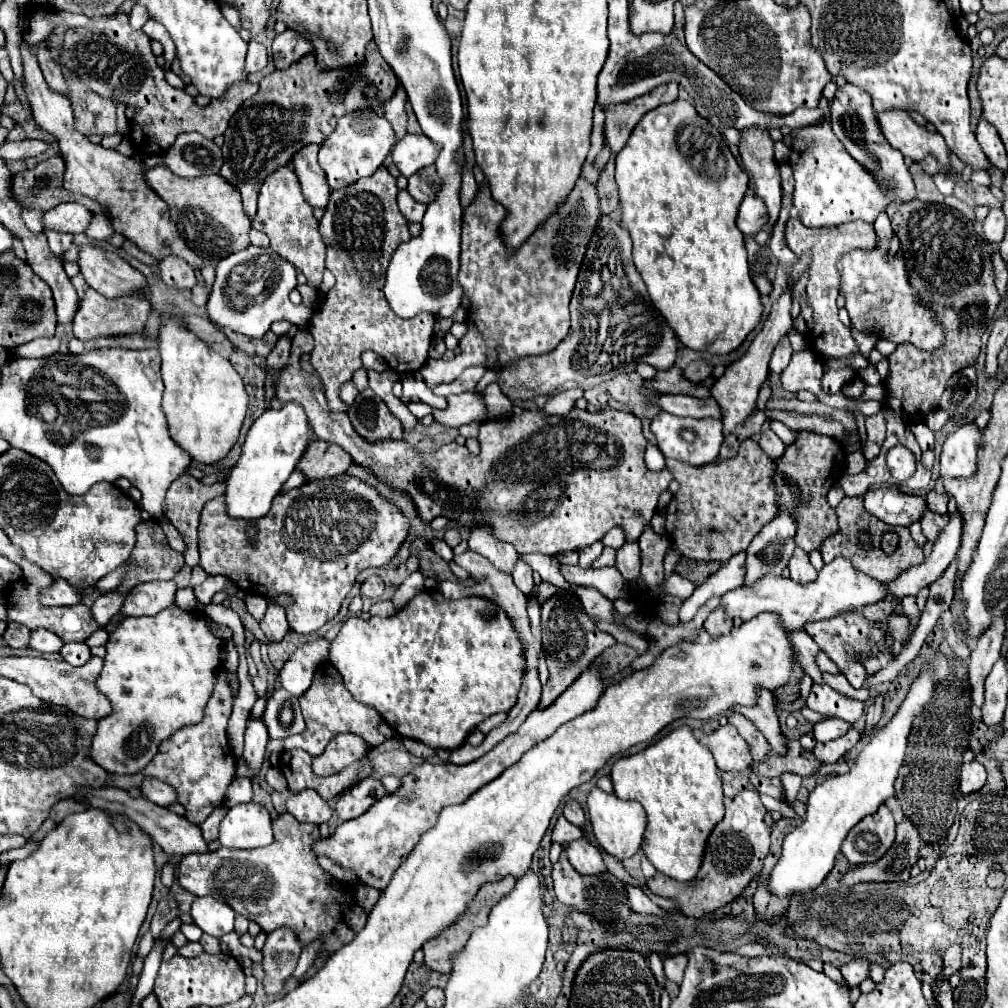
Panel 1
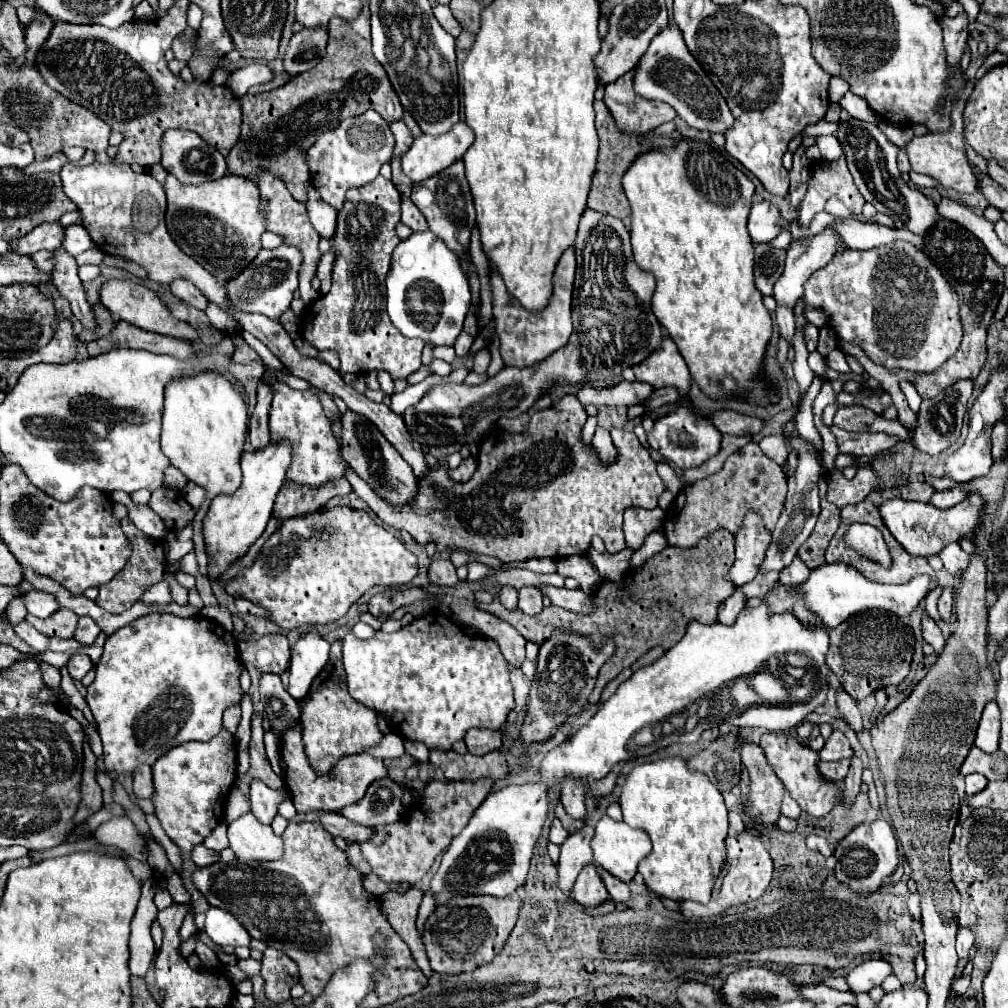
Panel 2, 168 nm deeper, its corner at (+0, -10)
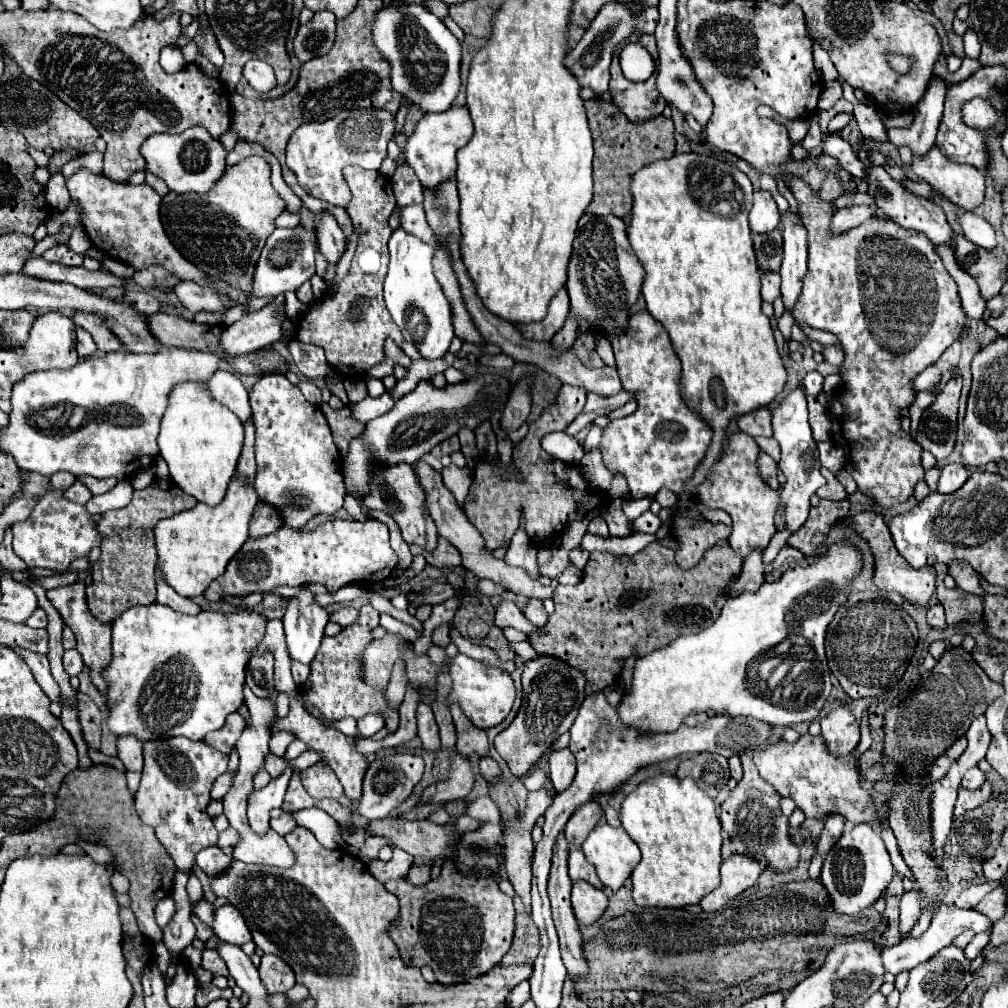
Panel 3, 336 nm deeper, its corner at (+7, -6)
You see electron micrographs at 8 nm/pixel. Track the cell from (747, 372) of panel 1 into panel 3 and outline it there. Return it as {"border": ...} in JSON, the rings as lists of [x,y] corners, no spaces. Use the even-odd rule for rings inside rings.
{"border":[[[851,205],[845,209],[839,209],[833,217],[831,217],[831,225],[829,225],[829,233],[831,235],[839,235],[845,233],[857,225],[863,225],[867,219],[871,219],[875,215],[875,209],[871,205]]]}

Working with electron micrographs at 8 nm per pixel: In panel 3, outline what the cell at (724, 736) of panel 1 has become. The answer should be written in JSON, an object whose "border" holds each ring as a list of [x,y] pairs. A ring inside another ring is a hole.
{"border":[[[699,753],[679,763],[677,777],[693,777],[697,785],[709,793],[709,797],[715,797],[717,791],[729,781],[729,765],[727,759],[721,755]]]}

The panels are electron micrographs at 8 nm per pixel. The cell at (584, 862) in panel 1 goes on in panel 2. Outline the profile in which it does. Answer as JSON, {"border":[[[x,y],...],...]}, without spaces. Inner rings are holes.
{"border":[[[592,865],[584,867],[582,873],[578,875],[578,879],[572,887],[572,897],[576,903],[580,903],[586,909],[598,907],[608,899],[608,891]]]}

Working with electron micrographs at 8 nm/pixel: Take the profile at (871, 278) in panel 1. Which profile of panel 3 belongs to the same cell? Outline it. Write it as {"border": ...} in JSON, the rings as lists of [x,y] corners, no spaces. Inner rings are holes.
{"border":[[[791,179],[787,185],[799,201],[799,217],[809,231],[809,269],[803,279],[801,297],[793,309],[793,317],[797,323],[833,333],[845,351],[845,363],[841,367],[843,383],[835,391],[833,405],[829,407],[833,441],[843,447],[847,457],[845,469],[855,477],[857,487],[863,493],[875,497],[881,507],[903,503],[913,495],[915,483],[923,479],[925,471],[921,467],[919,443],[899,427],[899,411],[909,407],[915,399],[915,391],[909,381],[933,365],[959,337],[967,315],[961,309],[957,285],[925,235],[901,229],[889,219],[869,219],[843,235],[831,237],[827,227],[833,215],[833,203],[821,201],[817,193],[799,179]],[[877,311],[881,311],[881,343],[875,343],[873,331],[869,331],[869,323],[877,319]]]}

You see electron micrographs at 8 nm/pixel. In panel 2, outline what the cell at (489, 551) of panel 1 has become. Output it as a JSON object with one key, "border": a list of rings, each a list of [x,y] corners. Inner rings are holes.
{"border":[[[502,587],[500,589],[500,603],[508,611],[514,611],[518,607],[518,591],[514,587]]]}

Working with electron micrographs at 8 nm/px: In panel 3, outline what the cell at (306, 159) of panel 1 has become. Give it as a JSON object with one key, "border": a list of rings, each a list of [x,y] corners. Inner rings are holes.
{"border":[[[327,211],[315,213],[317,245],[329,263],[337,263],[345,251],[345,235],[339,229],[335,217]]]}

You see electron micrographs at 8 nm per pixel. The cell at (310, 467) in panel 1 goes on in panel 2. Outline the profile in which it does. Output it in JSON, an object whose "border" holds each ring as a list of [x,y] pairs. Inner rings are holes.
{"border":[[[336,479],[336,483],[326,483],[322,489],[296,487],[294,483],[286,483],[274,501],[272,517],[278,521],[288,521],[292,517],[302,517],[312,511],[324,507],[324,503],[336,495],[348,495],[352,491],[346,479]]]}

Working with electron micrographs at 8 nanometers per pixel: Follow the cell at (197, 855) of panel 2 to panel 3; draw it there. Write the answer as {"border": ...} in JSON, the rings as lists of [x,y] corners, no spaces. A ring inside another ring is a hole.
{"border":[[[207,847],[205,851],[197,853],[197,865],[211,877],[211,875],[219,875],[221,871],[225,871],[229,867],[233,859],[227,857],[219,847]]]}

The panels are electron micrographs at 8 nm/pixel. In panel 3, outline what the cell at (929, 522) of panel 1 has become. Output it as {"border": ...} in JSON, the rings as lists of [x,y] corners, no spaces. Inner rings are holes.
{"border":[[[961,561],[951,563],[951,565],[947,565],[947,571],[955,579],[959,589],[973,593],[973,595],[983,595],[981,587],[979,587],[979,577],[975,575],[975,569],[969,567],[969,563],[961,563]]]}

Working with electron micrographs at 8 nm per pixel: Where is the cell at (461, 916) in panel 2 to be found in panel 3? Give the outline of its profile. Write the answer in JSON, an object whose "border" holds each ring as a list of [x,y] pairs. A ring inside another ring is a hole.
{"border":[[[445,861],[439,879],[429,881],[423,887],[413,887],[405,879],[403,881],[389,881],[385,887],[397,895],[401,903],[401,917],[399,925],[393,931],[393,941],[397,943],[401,951],[401,959],[407,965],[423,967],[429,965],[435,973],[435,979],[439,983],[465,983],[471,981],[489,969],[493,969],[501,957],[509,951],[511,939],[513,939],[513,899],[505,895],[495,879],[471,879],[465,875],[459,875],[453,869],[451,861]]]}

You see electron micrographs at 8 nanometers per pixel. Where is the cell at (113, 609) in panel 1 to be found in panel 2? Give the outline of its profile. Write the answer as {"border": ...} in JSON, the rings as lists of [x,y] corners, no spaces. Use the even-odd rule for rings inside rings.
{"border":[[[80,617],[78,627],[76,627],[76,633],[74,633],[74,639],[76,639],[78,643],[92,645],[94,639],[98,637],[96,631],[98,631],[98,627],[96,627],[96,623],[92,623],[92,619],[88,619],[88,617]]]}

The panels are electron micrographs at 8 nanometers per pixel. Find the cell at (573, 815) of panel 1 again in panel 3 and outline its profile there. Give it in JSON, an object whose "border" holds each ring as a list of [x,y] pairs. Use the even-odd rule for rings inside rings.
{"border":[[[561,749],[551,753],[549,759],[549,767],[551,767],[551,783],[555,793],[565,791],[573,779],[575,779],[575,763],[573,763],[573,753],[569,749]]]}

